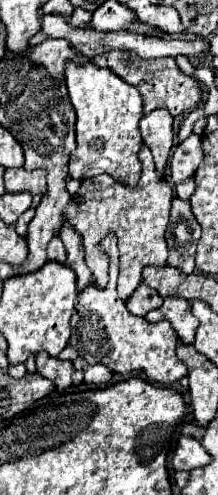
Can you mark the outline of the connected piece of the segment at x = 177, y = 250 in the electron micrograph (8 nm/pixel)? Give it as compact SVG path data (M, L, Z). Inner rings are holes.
M174 197L170 209L170 221L166 229L168 263L184 273L192 273L196 269L194 253L196 253L198 237L200 237L200 225L190 209L190 203L180 197Z

